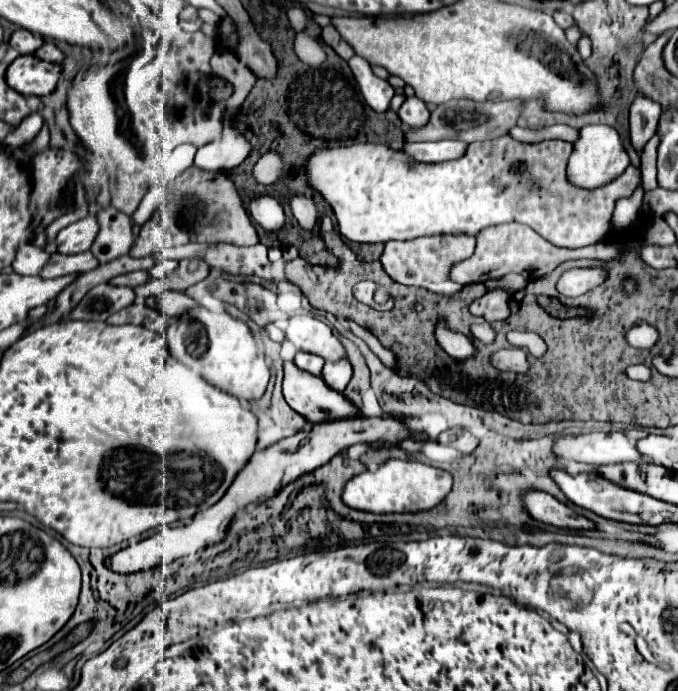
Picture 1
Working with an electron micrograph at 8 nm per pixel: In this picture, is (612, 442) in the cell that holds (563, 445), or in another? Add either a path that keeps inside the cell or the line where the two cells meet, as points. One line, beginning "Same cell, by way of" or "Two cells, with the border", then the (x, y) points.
Same cell, by way of (588, 441)

